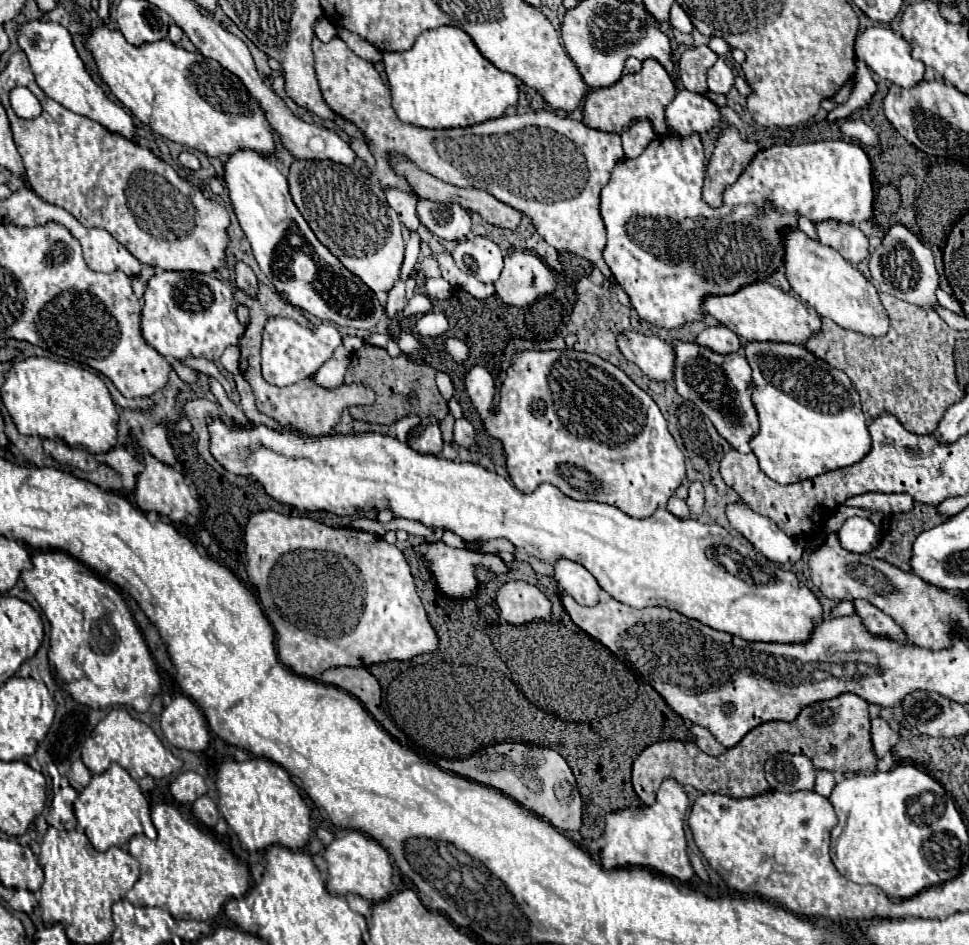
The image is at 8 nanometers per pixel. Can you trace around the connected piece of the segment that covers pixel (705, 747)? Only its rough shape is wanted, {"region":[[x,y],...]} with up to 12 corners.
{"region":[[692,726],[696,746],[708,756],[720,756],[724,748],[706,728]]}

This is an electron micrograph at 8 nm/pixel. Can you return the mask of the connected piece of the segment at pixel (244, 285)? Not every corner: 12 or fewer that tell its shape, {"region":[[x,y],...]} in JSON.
{"region":[[236,262],[236,286],[256,296],[258,278],[244,262]]}

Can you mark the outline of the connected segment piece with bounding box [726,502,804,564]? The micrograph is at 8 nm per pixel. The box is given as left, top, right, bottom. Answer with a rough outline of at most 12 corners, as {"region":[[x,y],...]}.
{"region":[[742,502],[726,506],[730,526],[778,564],[802,558],[802,546],[774,520]]}

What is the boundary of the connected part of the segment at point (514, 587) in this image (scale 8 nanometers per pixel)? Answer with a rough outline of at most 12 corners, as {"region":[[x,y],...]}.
{"region":[[506,582],[500,616],[528,624],[550,616],[552,602],[532,584]]}

